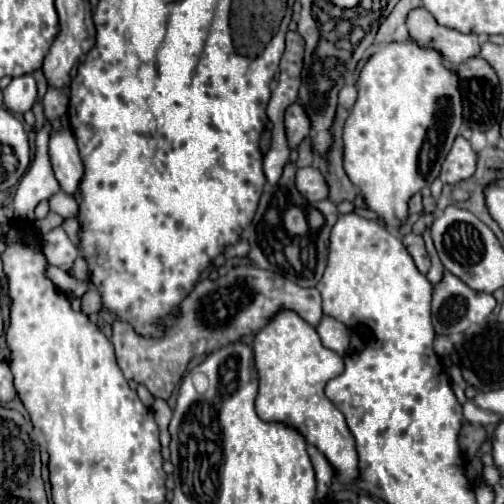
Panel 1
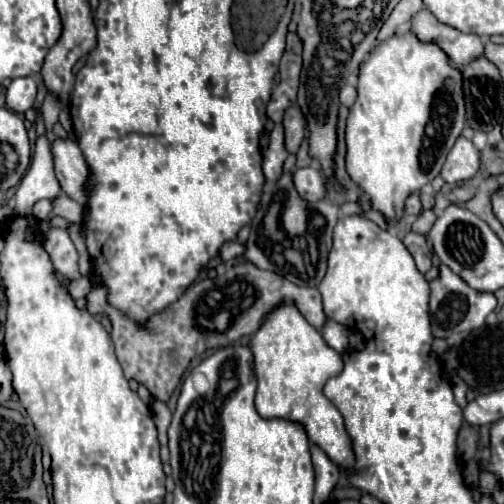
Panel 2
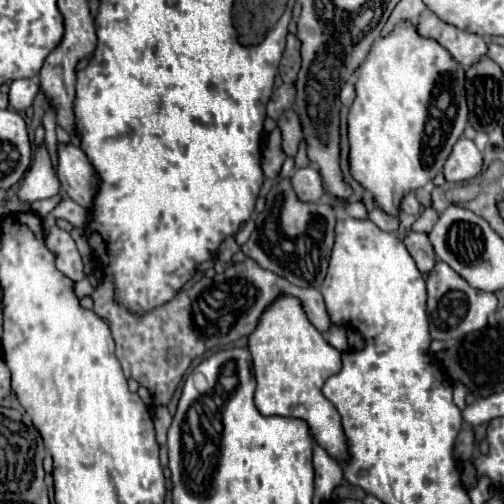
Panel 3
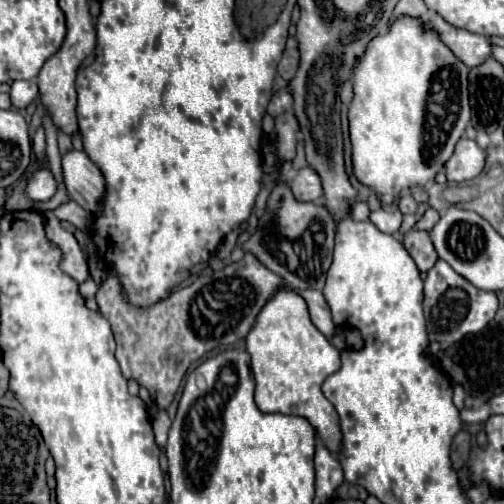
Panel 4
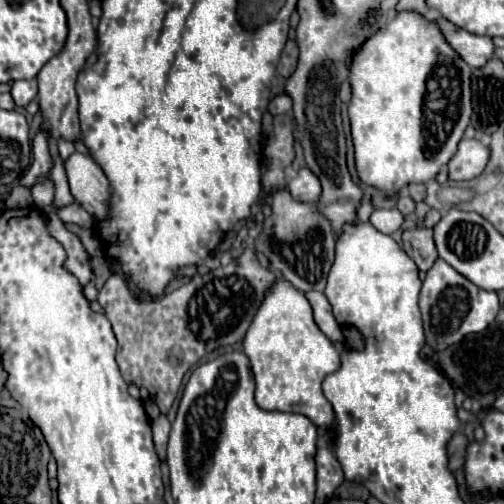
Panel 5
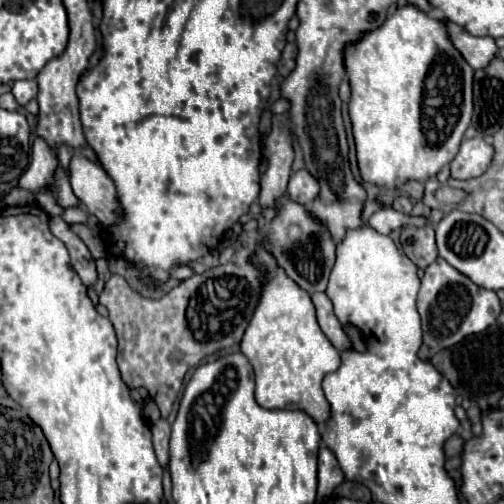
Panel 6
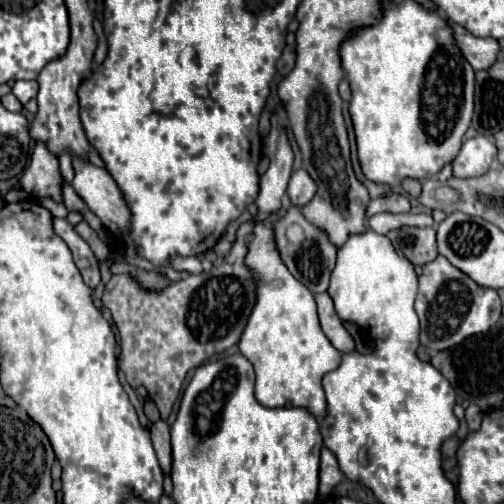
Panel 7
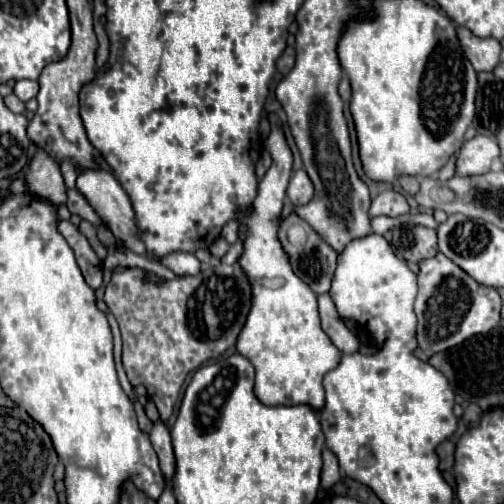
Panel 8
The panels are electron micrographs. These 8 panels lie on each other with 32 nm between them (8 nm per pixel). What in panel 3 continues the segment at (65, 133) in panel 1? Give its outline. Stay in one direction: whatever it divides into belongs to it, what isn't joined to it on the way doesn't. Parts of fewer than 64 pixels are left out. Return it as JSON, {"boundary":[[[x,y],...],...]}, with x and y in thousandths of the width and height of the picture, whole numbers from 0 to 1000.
{"boundary":[[[115,286],[115,357],[123,377],[155,401],[163,413],[179,413],[190,385],[190,337],[167,310],[167,302],[147,286]]]}

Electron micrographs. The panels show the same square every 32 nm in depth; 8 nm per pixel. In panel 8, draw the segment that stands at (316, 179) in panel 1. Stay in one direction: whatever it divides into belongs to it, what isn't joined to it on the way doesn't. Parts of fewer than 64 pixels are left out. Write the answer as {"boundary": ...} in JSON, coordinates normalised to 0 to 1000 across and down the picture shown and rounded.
{"boundary":[[[595,333],[595,337],[587,337],[579,345],[567,385],[571,385],[571,393],[579,397],[583,409],[603,409],[603,405],[611,405],[619,397],[619,389],[623,389],[623,365],[611,353],[611,345],[603,341],[603,333]]]}

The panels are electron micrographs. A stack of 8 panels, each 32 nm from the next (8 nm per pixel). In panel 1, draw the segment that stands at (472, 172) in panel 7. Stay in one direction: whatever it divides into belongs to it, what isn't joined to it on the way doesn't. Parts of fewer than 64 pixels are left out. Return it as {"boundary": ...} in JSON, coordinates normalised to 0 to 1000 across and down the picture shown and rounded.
{"boundary":[[[909,270],[901,278],[901,290],[893,306],[885,310],[873,341],[873,357],[881,365],[905,365],[913,357],[925,357],[940,345],[944,337],[944,302],[937,298],[933,282]]]}

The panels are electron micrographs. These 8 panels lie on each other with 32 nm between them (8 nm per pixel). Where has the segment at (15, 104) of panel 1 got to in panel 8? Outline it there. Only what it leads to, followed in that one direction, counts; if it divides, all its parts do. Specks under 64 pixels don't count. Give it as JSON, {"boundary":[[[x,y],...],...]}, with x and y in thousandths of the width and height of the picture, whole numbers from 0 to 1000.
{"boundary":[[[36,159],[28,171],[28,187],[44,202],[56,202],[60,194],[67,194],[75,187],[75,163],[71,159]]]}

